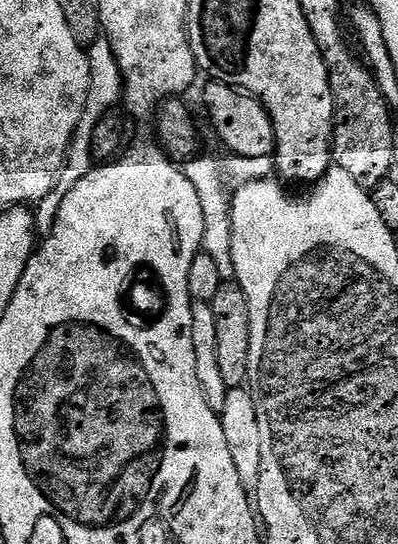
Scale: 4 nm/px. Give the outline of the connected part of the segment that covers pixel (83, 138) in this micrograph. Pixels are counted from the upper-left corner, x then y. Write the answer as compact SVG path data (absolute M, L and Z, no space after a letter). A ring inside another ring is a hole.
M100 37L94 44L88 46L87 58L89 59L89 95L85 99L85 111L77 123L77 131L71 140L71 146L67 152L65 163L59 172L55 189L49 191L49 195L45 195L45 199L37 202L33 209L35 228L43 235L46 235L53 227L53 223L57 219L57 211L61 211L61 203L65 203L65 195L69 195L69 191L73 191L73 187L77 187L77 183L81 183L81 179L93 167L91 140L93 139L93 127L97 127L97 119L101 119L101 115L105 115L111 109L116 108L123 96L123 76L111 44L105 37Z

